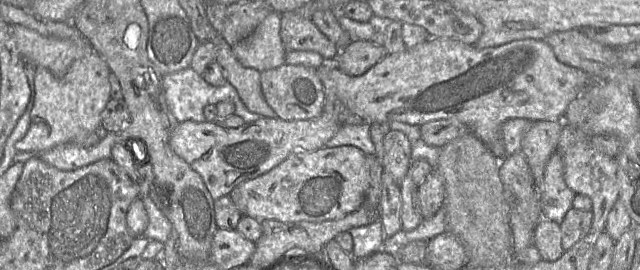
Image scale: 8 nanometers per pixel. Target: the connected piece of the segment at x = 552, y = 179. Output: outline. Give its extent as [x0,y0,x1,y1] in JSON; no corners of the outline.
[539,152,576,224]

